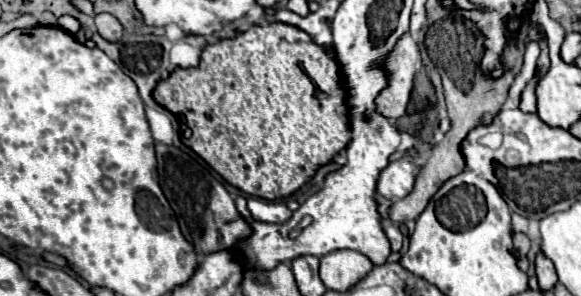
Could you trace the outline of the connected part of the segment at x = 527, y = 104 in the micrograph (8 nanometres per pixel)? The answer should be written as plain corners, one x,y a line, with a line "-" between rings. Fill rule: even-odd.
532,78
528,82
528,86
522,92
522,102
520,102
520,110
522,112
536,112
536,98
534,98
534,86
536,86
538,78

